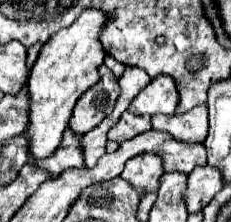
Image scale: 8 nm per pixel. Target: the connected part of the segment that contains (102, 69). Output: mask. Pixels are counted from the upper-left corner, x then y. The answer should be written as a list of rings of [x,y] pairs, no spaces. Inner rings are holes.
[[[100,65],[98,73],[100,73],[98,85],[90,87],[78,99],[78,105],[74,107],[74,113],[72,113],[72,119],[68,125],[78,135],[88,133],[104,117],[108,117],[120,95],[120,85],[118,85],[118,79],[114,77],[114,73],[106,65]]]

